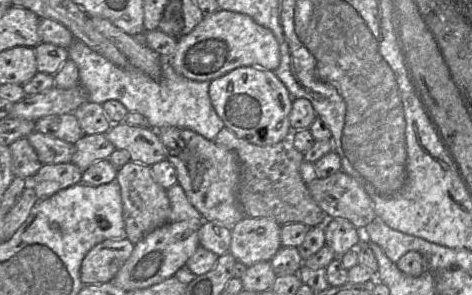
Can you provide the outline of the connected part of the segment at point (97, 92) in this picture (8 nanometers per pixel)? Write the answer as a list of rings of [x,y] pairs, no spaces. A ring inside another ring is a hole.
[[[74,39],[68,47],[69,59],[73,60],[79,70],[79,84],[86,90],[88,101],[103,104],[108,100],[122,103],[128,112],[137,112],[145,116],[150,128],[158,130],[163,127],[178,127],[192,130],[208,140],[214,140],[219,131],[225,127],[216,113],[209,96],[210,81],[196,81],[177,73],[167,58],[162,57],[162,77],[154,80],[140,69],[123,69],[107,58],[92,50],[83,41]]]

